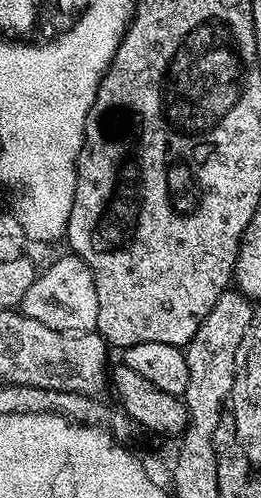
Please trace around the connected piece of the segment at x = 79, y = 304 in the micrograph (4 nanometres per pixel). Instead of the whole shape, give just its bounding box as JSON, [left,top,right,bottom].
[19,255,98,333]

